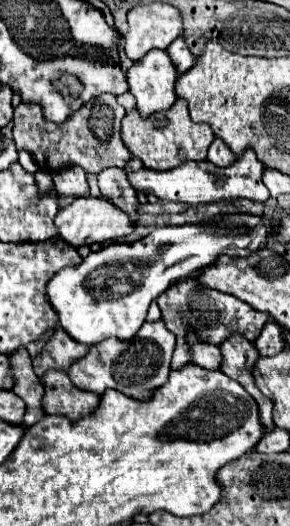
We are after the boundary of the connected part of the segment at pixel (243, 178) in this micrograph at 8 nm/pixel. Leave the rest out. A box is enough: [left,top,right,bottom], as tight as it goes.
[127,147,269,205]

